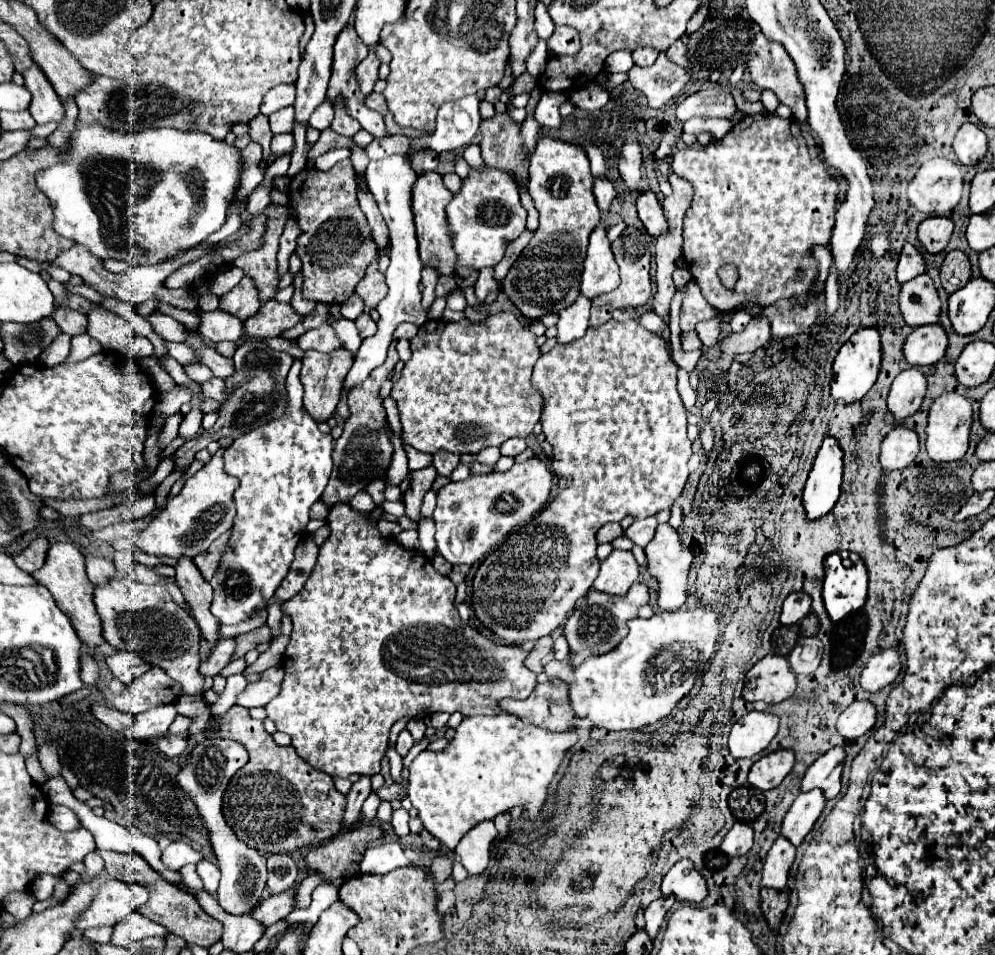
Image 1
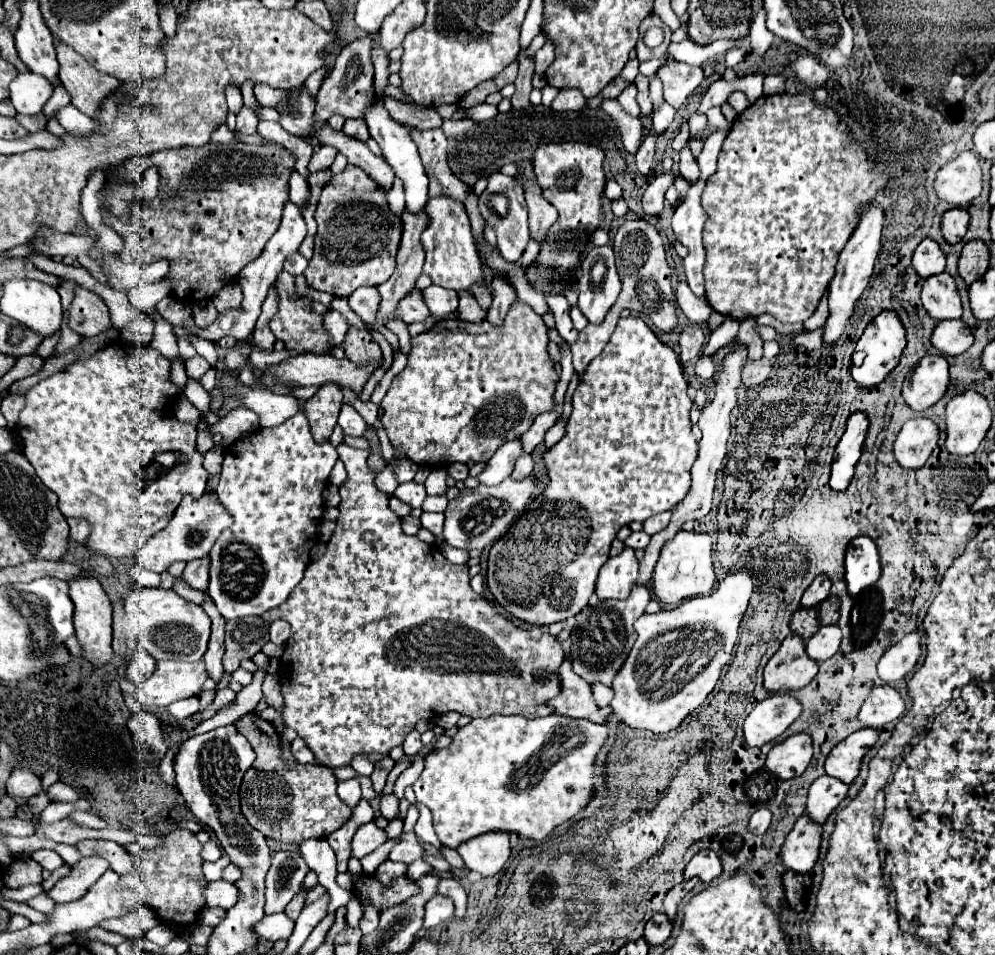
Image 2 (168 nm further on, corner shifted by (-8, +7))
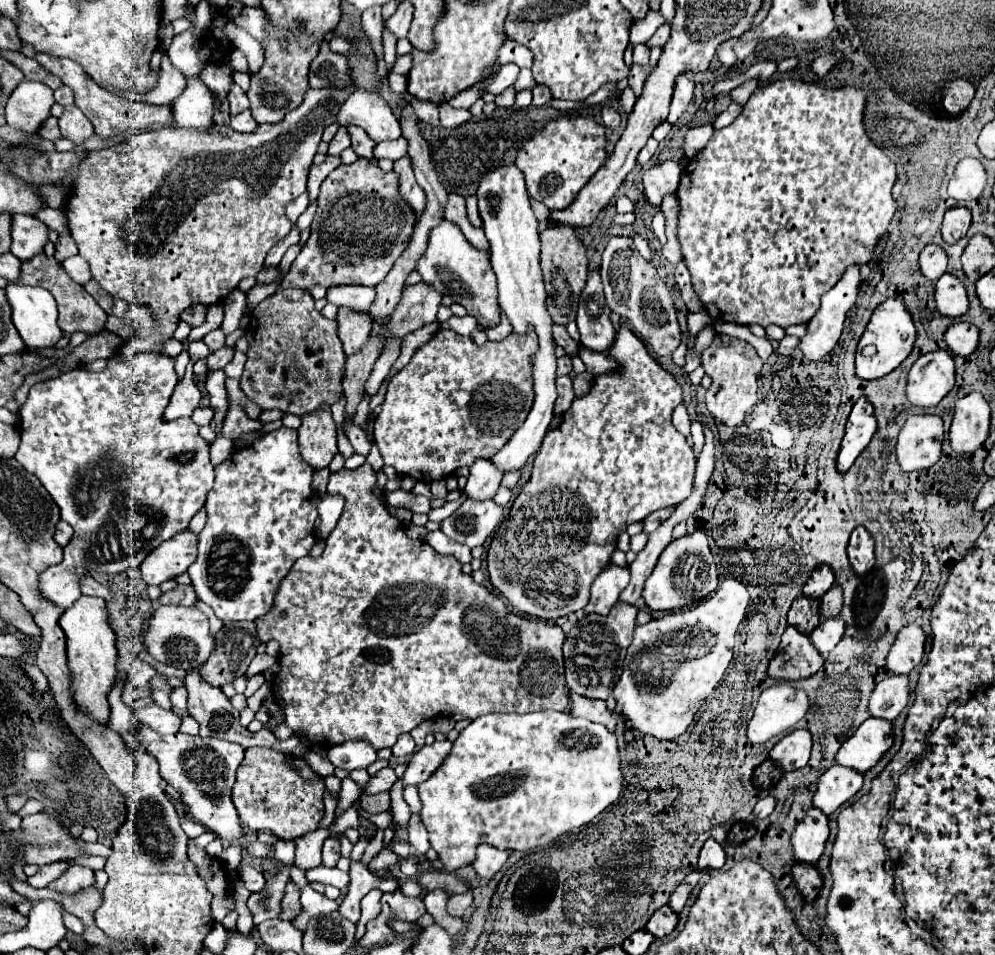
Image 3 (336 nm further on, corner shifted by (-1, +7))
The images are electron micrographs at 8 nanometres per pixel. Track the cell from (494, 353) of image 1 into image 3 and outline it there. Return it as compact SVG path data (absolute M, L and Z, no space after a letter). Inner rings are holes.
M439 329L433 339L429 343L425 343L411 359L411 363L399 373L395 375L391 381L389 381L389 387L387 387L387 395L385 395L385 401L381 405L381 413L377 415L375 419L375 441L377 441L377 447L381 451L381 457L385 461L385 465L391 465L395 467L397 473L403 473L403 475L409 475L417 481L425 481L425 483L431 483L431 481L437 481L437 479L445 479L449 477L451 473L455 473L459 467L463 465L473 465L475 459L489 459L493 457L493 453L497 453L505 443L507 439L515 433L517 427L523 425L529 409L531 409L531 403L533 403L533 379L531 379L531 365L529 365L529 357L533 355L533 349L537 349L537 337L533 337L533 333L527 333L525 337L521 337L519 333L511 333L509 337L505 337L503 341L499 343L493 343L493 341L487 341L485 345L473 345L469 337L463 337L463 335L457 335L453 333L451 329Z

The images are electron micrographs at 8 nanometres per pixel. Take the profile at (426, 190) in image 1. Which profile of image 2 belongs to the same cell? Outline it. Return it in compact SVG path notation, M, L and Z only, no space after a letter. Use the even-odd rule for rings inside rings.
M448 195L430 197L426 205L426 217L428 217L428 227L420 237L422 249L426 253L424 273L430 275L434 285L456 289L456 291L462 291L462 289L470 291L472 283L482 281L482 271L480 271L480 257L472 239L470 221L468 221L464 203Z

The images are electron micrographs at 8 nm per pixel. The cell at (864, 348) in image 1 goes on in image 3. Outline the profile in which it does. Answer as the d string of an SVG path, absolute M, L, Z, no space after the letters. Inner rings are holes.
M887 299L885 303L881 303L875 311L873 311L873 317L859 341L859 349L863 351L863 347L867 345L875 345L877 353L873 357L867 357L863 359L865 363L857 363L857 375L861 379L879 379L887 373L891 373L893 369L897 369L905 359L907 355L911 353L913 345L915 345L915 339L917 339L917 329L913 325L913 319L911 319L911 313L909 309L905 307L905 303L901 299Z

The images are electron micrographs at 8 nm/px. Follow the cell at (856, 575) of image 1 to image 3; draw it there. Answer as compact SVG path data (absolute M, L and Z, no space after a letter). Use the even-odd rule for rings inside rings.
M855 527L853 533L851 533L851 539L849 539L849 561L853 565L853 569L857 573L865 573L867 569L873 567L875 563L875 541L871 537L871 533L865 529L865 527Z

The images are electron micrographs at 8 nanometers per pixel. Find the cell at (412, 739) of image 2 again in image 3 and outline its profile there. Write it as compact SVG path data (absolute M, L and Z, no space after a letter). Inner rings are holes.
M403 733L397 739L397 743L393 745L393 755L401 757L401 759L407 759L409 755L413 755L413 751L415 751L415 741L413 741L413 737L409 733Z

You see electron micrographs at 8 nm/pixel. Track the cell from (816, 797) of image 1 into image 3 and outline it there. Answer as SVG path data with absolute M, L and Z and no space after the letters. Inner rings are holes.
M833 765L821 775L817 793L813 797L813 805L819 807L823 813L831 815L863 787L863 775L865 773L857 769L845 765Z

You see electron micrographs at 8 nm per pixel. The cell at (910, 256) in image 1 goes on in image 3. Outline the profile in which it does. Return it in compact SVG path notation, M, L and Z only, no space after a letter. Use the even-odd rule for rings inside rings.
M927 245L921 251L919 265L921 265L921 273L927 279L937 281L945 273L945 269L947 269L947 255L945 255L945 251L939 245Z

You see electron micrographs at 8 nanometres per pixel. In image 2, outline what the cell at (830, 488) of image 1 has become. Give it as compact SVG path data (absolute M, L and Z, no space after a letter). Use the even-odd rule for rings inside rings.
M852 413L846 423L846 431L840 437L834 451L834 461L830 469L830 489L834 491L848 489L850 479L854 475L854 465L862 453L866 431L868 431L868 417L864 417L864 413Z

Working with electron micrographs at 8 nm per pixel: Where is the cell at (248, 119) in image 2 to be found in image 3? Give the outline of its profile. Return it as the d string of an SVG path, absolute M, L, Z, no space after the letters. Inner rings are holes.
M231 83L227 99L229 99L229 105L231 105L231 113L241 113L241 111L245 111L249 107L247 95L245 95L245 91L237 83Z

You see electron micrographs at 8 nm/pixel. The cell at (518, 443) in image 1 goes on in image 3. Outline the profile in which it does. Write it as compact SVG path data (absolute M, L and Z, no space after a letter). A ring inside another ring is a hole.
M481 459L475 461L471 465L471 473L467 477L467 485L463 489L467 499L475 499L475 501L485 501L491 499L501 483L501 473L497 473L497 469L493 469L493 463L489 459Z

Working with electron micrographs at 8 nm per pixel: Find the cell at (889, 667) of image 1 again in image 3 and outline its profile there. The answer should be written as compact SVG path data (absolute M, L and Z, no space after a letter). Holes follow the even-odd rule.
M911 623L905 625L899 635L897 641L893 643L893 649L889 651L887 657L887 667L893 673L909 673L913 667L917 667L925 655L925 641L927 641L927 633L923 631L923 627Z

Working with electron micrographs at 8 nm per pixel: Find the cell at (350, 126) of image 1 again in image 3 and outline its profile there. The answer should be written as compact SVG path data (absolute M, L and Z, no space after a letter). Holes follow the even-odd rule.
M347 127L349 129L349 135L351 135L351 141L353 141L353 149L359 157L363 159L375 159L373 157L373 147L375 147L375 141L369 139L369 135L363 131L363 129L357 129L357 127Z

